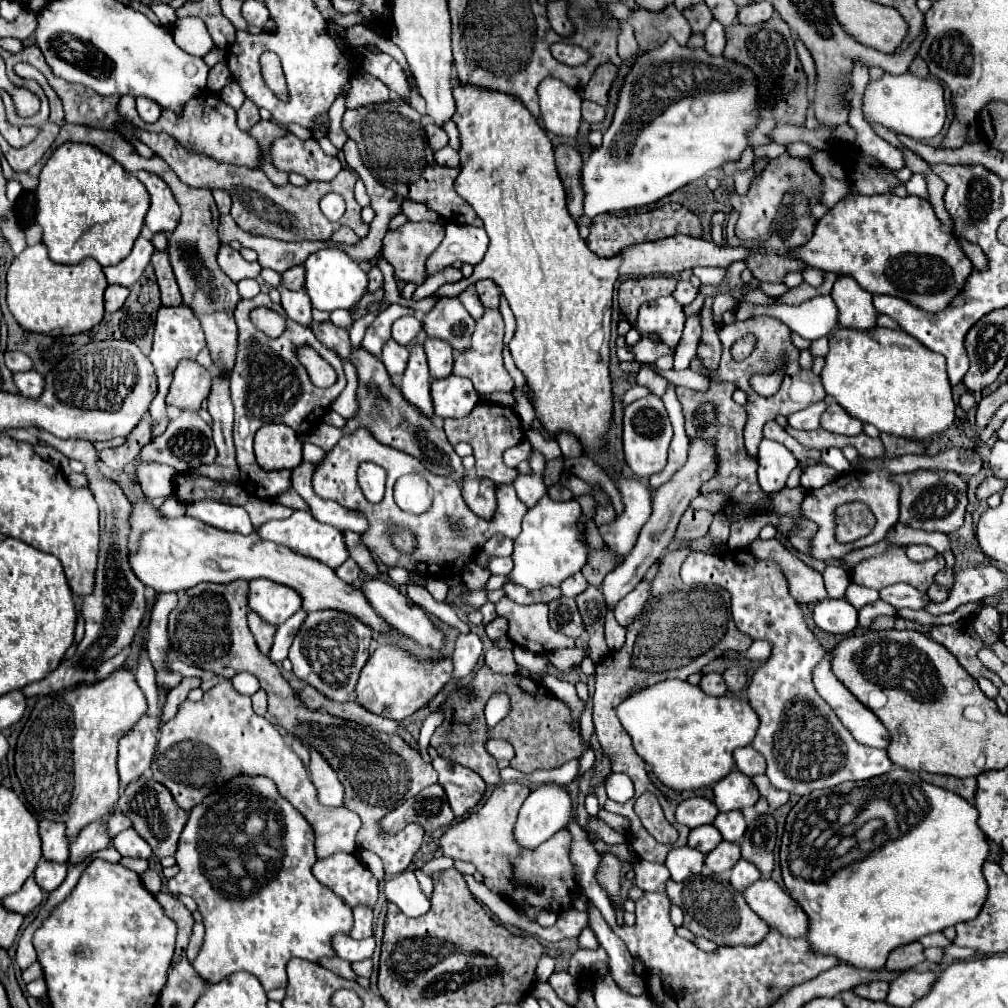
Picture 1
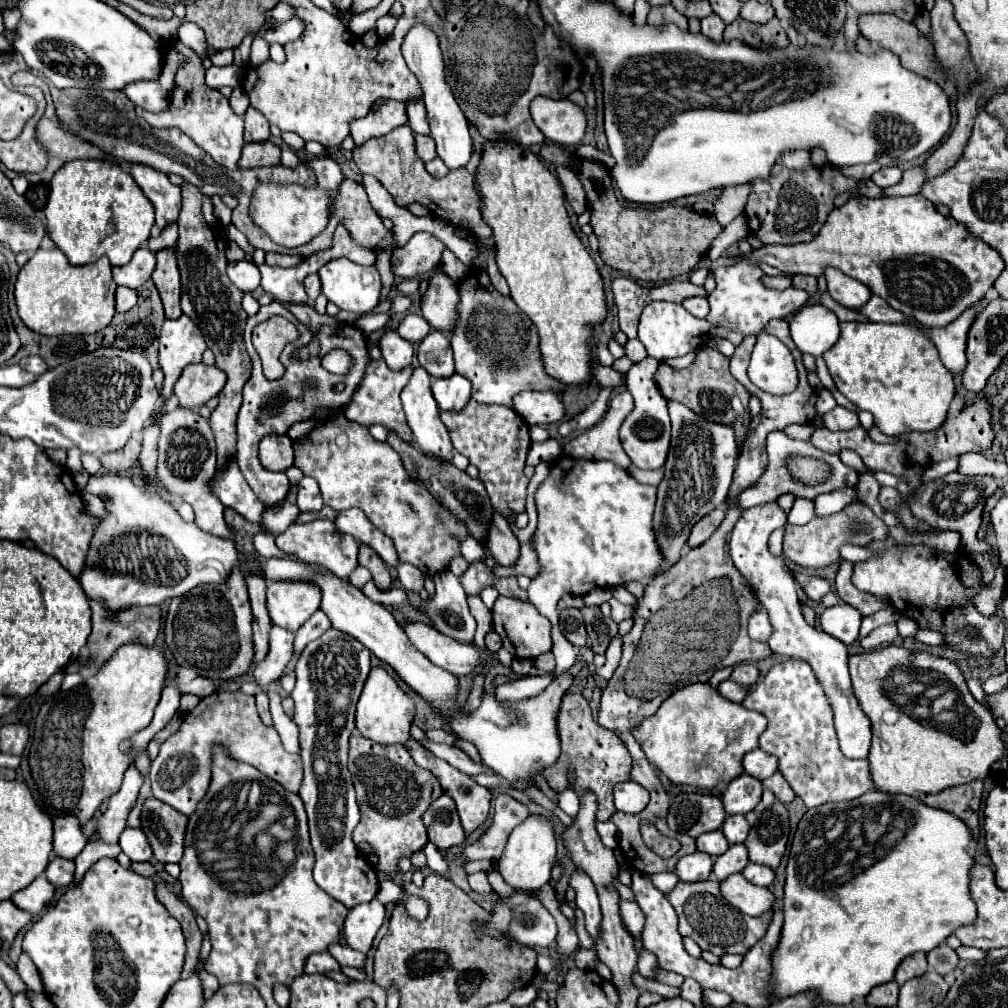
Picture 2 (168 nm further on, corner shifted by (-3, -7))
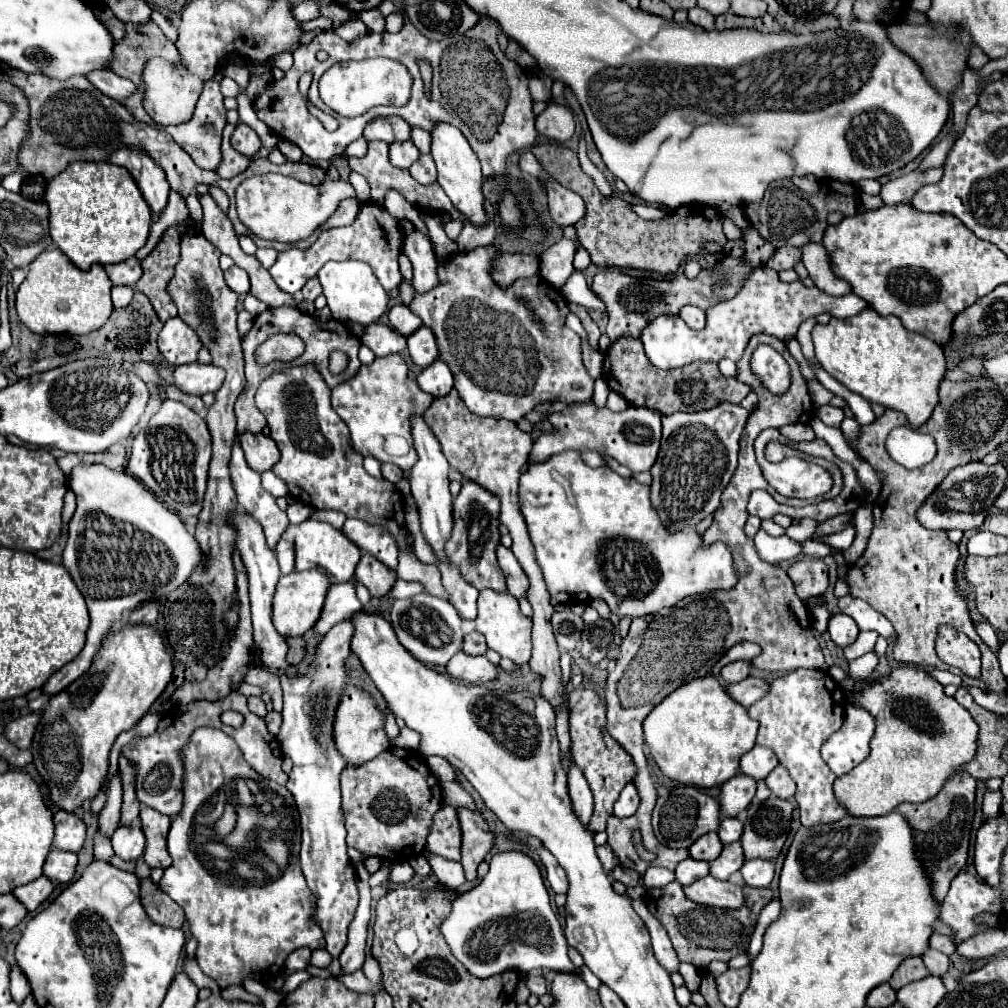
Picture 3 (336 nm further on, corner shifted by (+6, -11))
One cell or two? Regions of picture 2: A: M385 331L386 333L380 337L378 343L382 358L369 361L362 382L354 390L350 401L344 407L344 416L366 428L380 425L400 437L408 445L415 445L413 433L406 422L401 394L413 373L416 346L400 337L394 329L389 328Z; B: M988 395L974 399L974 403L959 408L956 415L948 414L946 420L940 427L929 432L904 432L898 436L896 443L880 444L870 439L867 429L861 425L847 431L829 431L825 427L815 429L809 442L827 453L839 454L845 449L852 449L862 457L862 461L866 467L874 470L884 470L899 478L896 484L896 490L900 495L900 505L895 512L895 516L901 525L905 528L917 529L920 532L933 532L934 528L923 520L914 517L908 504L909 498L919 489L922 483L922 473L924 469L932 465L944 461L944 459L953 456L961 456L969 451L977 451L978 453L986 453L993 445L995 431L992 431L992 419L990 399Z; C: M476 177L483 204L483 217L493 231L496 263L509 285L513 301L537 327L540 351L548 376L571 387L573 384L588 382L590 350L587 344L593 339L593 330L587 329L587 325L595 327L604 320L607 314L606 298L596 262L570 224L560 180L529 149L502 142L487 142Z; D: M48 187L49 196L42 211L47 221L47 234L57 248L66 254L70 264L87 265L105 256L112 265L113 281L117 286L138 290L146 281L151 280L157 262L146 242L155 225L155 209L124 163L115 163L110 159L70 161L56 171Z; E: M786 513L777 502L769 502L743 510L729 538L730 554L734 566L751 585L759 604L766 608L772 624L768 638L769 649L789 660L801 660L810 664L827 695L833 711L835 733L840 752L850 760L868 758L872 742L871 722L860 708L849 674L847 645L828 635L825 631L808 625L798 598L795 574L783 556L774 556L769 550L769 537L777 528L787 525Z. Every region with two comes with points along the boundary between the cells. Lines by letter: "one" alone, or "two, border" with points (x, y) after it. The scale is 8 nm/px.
A: two, border (382, 358), (387, 366), (394, 370), (399, 370), (411, 363), (413, 364)
B: one
C: one
D: two, border (145, 245), (143, 244), (131, 256), (128, 262), (123, 265), (112, 266)
E: one

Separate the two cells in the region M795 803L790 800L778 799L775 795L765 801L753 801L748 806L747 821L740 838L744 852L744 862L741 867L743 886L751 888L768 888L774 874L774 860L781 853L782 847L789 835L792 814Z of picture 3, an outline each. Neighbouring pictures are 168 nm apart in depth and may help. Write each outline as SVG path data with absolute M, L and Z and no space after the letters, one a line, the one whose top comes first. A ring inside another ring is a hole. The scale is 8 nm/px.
M775 795L765 801L753 801L748 806L747 821L740 838L740 843L744 852L744 860L763 860L771 861L779 856L782 847L789 835L789 825L791 825L792 814L795 803L790 800L778 799Z
M744 860L741 867L743 886L768 888L774 874L774 862L763 860Z

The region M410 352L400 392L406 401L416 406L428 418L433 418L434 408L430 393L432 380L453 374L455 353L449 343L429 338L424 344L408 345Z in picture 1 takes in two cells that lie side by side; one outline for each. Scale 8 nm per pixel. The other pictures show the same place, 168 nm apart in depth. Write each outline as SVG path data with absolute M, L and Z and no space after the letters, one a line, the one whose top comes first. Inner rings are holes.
M427 337L427 340L424 342L424 349L429 375L432 380L440 380L453 374L455 353L449 343Z
M424 344L408 345L410 352L400 392L406 401L416 406L428 418L433 418L434 408L430 393L432 384Z

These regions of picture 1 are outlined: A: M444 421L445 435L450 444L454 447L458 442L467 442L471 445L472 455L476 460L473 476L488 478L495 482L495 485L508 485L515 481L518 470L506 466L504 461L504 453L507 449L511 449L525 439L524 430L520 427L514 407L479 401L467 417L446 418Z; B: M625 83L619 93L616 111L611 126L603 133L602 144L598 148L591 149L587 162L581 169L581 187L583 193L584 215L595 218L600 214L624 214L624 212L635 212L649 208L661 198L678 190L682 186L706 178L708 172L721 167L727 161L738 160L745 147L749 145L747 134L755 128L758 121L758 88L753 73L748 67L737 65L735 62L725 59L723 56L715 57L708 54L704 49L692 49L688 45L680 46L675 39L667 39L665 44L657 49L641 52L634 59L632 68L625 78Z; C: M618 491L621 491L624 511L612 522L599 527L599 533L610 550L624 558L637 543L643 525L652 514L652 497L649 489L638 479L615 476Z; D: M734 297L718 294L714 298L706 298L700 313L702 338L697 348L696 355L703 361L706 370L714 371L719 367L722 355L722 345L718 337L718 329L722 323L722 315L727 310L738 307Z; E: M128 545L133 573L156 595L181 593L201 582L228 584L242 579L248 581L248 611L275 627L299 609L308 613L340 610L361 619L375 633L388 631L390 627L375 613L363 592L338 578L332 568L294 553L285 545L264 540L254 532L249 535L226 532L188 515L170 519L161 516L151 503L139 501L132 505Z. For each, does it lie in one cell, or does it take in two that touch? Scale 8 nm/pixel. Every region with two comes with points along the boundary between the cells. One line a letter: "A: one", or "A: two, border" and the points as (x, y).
A: one
B: one
C: one
D: two, border (714, 298), (711, 310), (714, 324), (718, 328)
E: two, border (248, 581), (264, 577), (288, 585), (300, 597), (302, 608)

